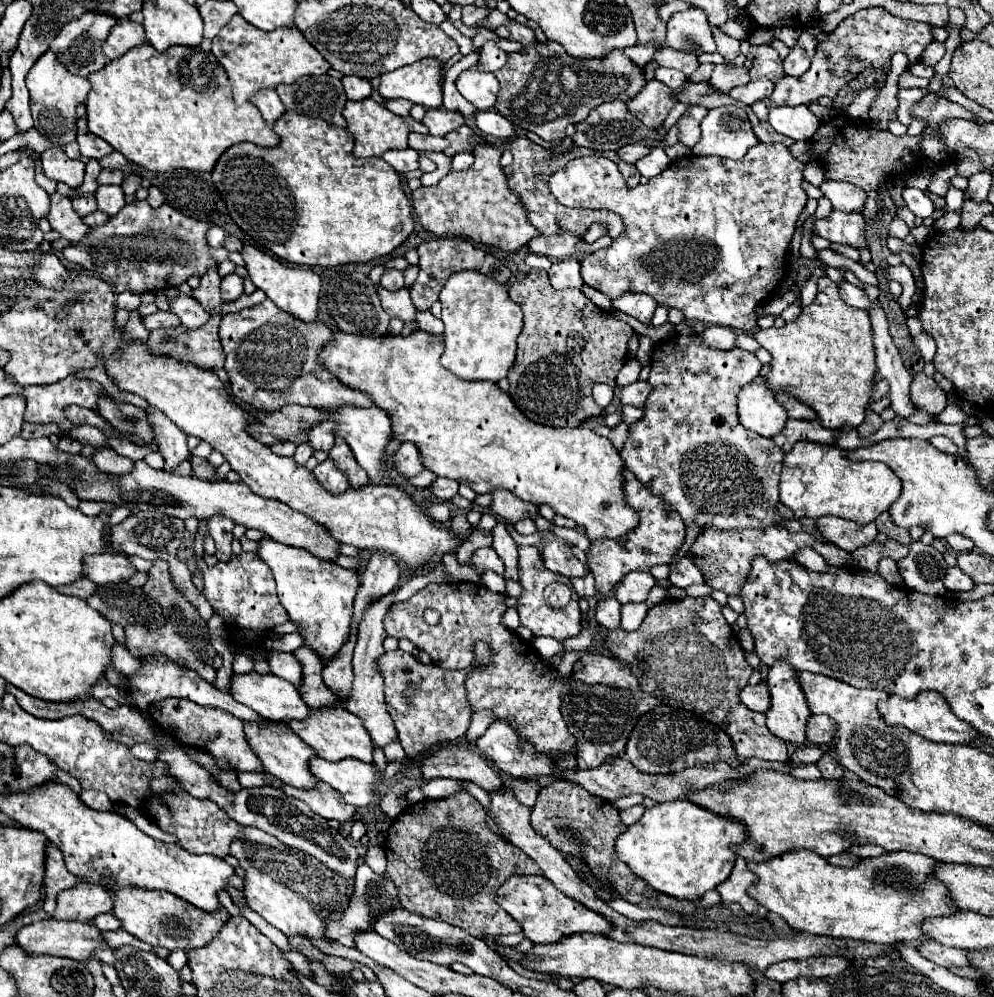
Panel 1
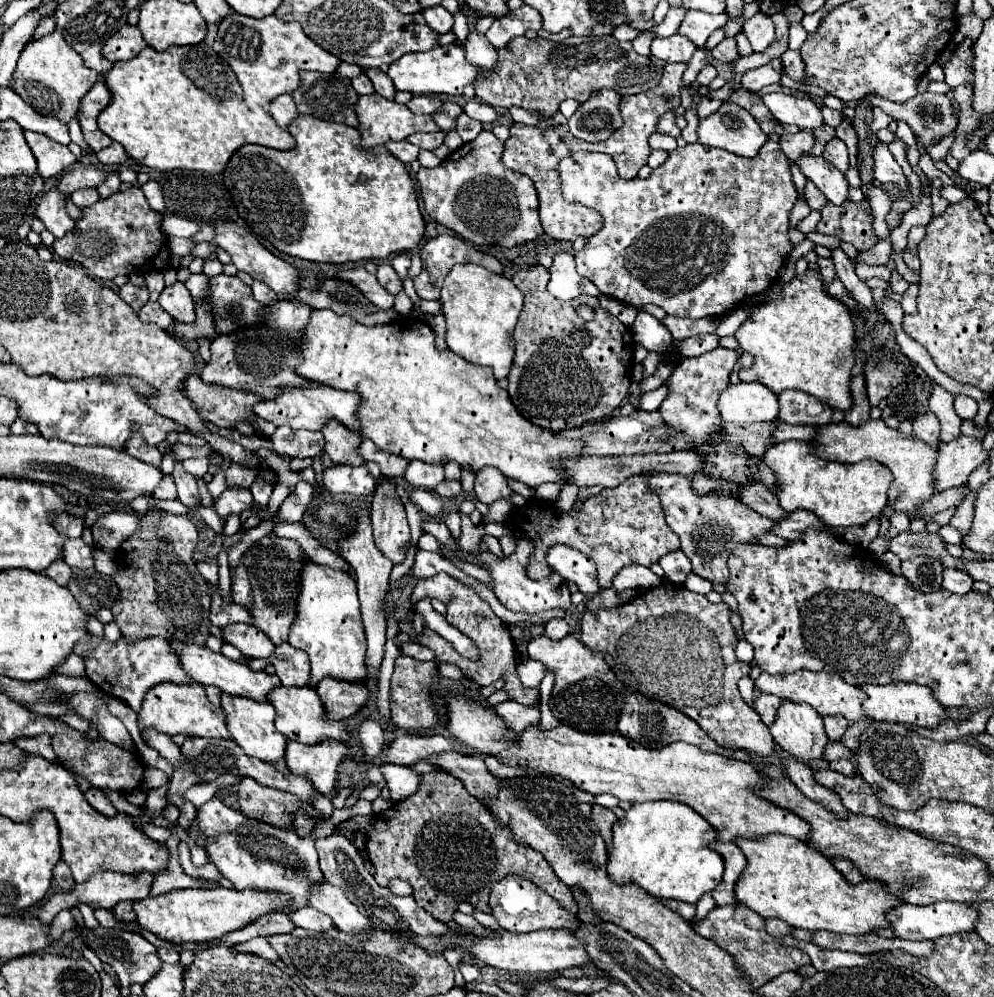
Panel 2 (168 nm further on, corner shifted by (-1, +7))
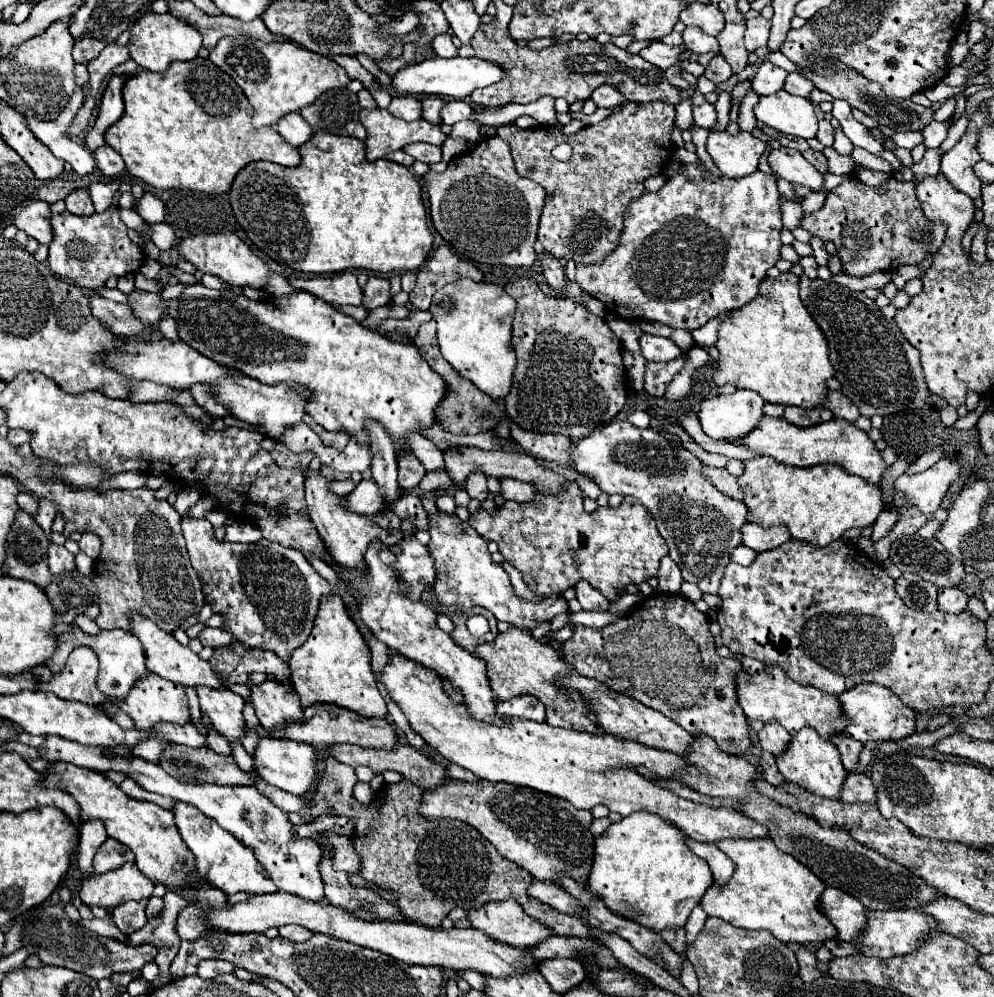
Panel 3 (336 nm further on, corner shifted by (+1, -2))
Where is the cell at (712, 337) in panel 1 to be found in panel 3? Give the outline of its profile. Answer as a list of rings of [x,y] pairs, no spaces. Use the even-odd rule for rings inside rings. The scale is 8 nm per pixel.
[[[686,358],[672,360],[672,364],[658,364],[658,362],[646,362],[644,372],[644,392],[656,398],[662,398],[672,378],[682,370]]]

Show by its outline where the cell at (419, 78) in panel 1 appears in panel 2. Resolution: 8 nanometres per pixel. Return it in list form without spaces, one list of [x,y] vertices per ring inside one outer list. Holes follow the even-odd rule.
[[[458,45],[434,47],[426,53],[408,53],[394,61],[388,69],[388,77],[394,81],[396,91],[410,91],[412,95],[462,95],[462,89],[476,75],[476,67],[466,63],[464,49]]]

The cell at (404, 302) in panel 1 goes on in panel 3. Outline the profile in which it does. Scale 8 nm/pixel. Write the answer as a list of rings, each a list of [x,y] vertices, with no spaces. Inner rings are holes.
[[[342,272],[334,278],[314,278],[314,280],[304,280],[304,278],[292,278],[290,284],[298,290],[306,290],[318,298],[322,298],[328,304],[362,304],[362,290],[356,282],[356,276],[352,272]]]

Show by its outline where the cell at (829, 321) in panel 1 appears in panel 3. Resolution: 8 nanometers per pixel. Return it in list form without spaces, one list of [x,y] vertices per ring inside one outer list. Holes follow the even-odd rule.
[[[784,272],[774,280],[764,278],[760,282],[758,296],[742,308],[732,310],[732,314],[720,322],[718,340],[714,344],[720,356],[716,360],[718,366],[712,370],[716,386],[734,384],[738,388],[748,388],[758,392],[766,402],[778,402],[786,406],[820,406],[820,400],[824,400],[824,392],[828,392],[826,380],[834,376],[834,368],[828,360],[828,344],[824,340],[824,334],[820,332],[820,328],[816,328],[816,322],[812,320],[812,316],[808,316],[808,310],[798,296],[798,282],[800,278],[790,272]]]

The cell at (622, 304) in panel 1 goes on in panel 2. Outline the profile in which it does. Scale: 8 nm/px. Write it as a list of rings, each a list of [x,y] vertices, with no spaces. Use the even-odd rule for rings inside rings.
[[[638,309],[638,317],[632,325],[632,333],[636,343],[644,345],[648,351],[666,351],[672,345],[672,335],[670,331],[658,321],[654,315]]]

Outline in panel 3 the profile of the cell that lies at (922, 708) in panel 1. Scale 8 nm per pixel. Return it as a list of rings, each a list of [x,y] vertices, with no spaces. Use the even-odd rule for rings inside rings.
[[[856,684],[854,688],[848,688],[838,696],[838,702],[842,706],[842,714],[848,720],[848,726],[844,728],[844,734],[858,740],[858,742],[870,742],[870,740],[900,740],[916,732],[914,726],[914,710],[904,706],[892,692],[888,692],[880,684]]]

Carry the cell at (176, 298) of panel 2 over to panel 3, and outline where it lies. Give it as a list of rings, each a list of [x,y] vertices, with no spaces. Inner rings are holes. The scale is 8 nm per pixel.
[[[132,290],[128,294],[128,302],[132,308],[132,314],[142,322],[142,324],[158,324],[160,318],[164,316],[164,300],[158,294],[144,292],[144,290]]]

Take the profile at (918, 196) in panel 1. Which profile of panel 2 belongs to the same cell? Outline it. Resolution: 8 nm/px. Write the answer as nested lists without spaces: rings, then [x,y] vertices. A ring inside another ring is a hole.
[[[876,143],[872,157],[874,157],[874,177],[876,177],[876,181],[880,181],[880,183],[892,183],[900,191],[908,189],[906,175],[902,173],[900,165],[894,161],[894,157],[888,151],[886,143]]]

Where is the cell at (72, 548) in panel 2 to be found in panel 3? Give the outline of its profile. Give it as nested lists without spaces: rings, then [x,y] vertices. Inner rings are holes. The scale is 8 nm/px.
[[[50,544],[50,550],[48,550],[48,568],[50,568],[52,574],[72,572],[74,570],[74,554],[70,554],[60,544]]]

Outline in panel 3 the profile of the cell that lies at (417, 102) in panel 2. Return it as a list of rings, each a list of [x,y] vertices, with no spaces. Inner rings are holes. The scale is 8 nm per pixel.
[[[398,94],[398,96],[392,98],[392,102],[388,104],[386,110],[392,116],[396,116],[396,118],[402,118],[406,122],[412,122],[412,120],[420,120],[422,104],[414,96],[402,96],[402,94]]]

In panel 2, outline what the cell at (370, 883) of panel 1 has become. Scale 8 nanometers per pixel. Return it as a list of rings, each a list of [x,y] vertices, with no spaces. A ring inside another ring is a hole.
[[[314,907],[298,909],[298,911],[290,913],[290,919],[294,921],[294,925],[298,925],[302,929],[308,929],[308,931],[316,931],[316,933],[324,933],[324,931],[334,929],[332,919],[328,915],[316,911]]]

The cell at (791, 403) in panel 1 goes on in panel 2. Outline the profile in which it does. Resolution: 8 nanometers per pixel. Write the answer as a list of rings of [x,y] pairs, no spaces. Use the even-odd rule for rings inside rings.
[[[782,391],[778,395],[778,401],[780,401],[780,419],[784,423],[790,423],[790,425],[826,425],[826,423],[832,423],[832,417],[834,417],[834,411],[830,407],[826,407],[824,403],[818,403],[818,399],[814,399],[812,395],[804,395],[802,391]]]

